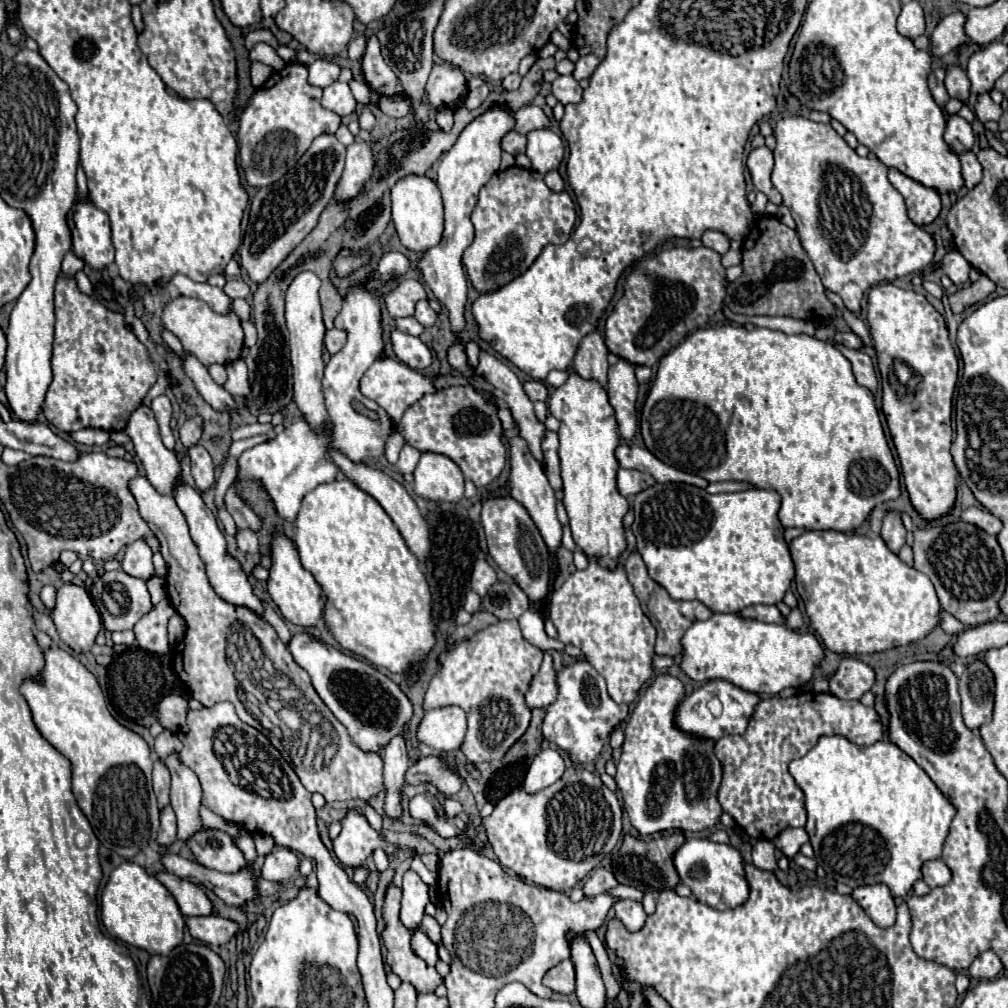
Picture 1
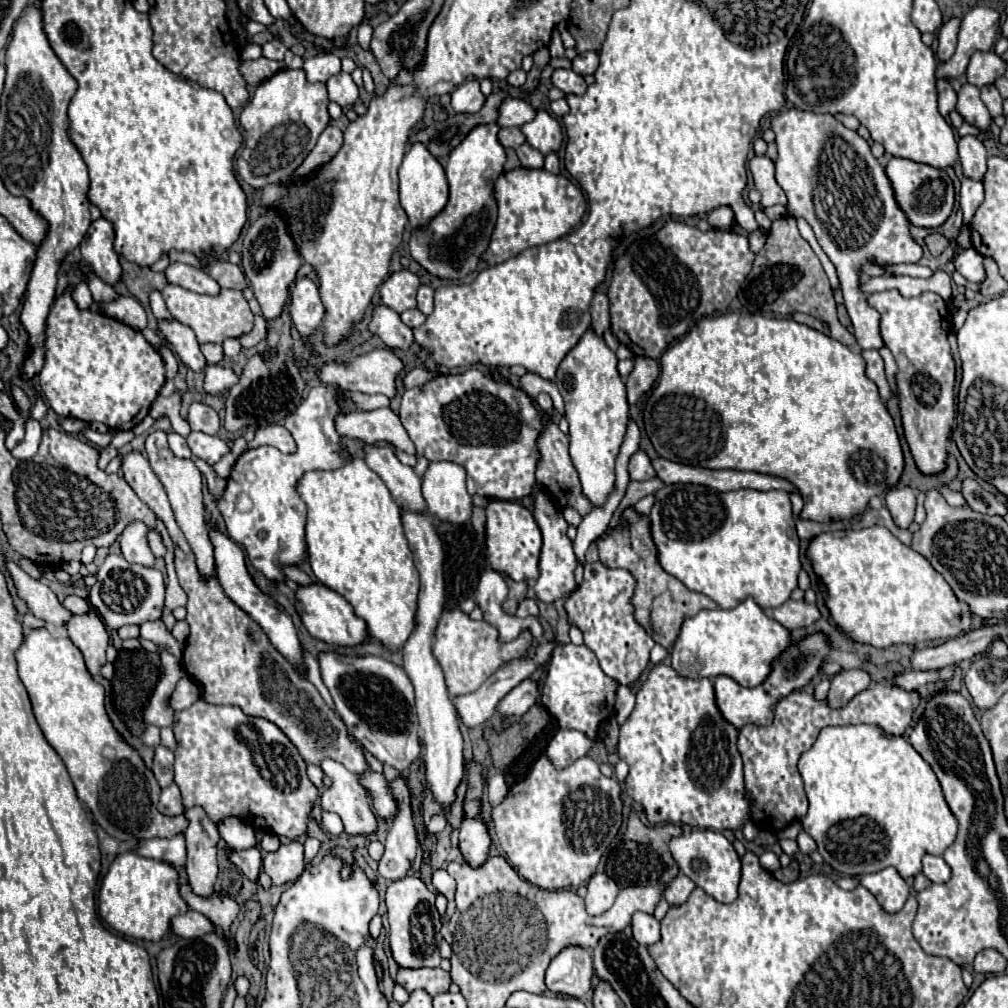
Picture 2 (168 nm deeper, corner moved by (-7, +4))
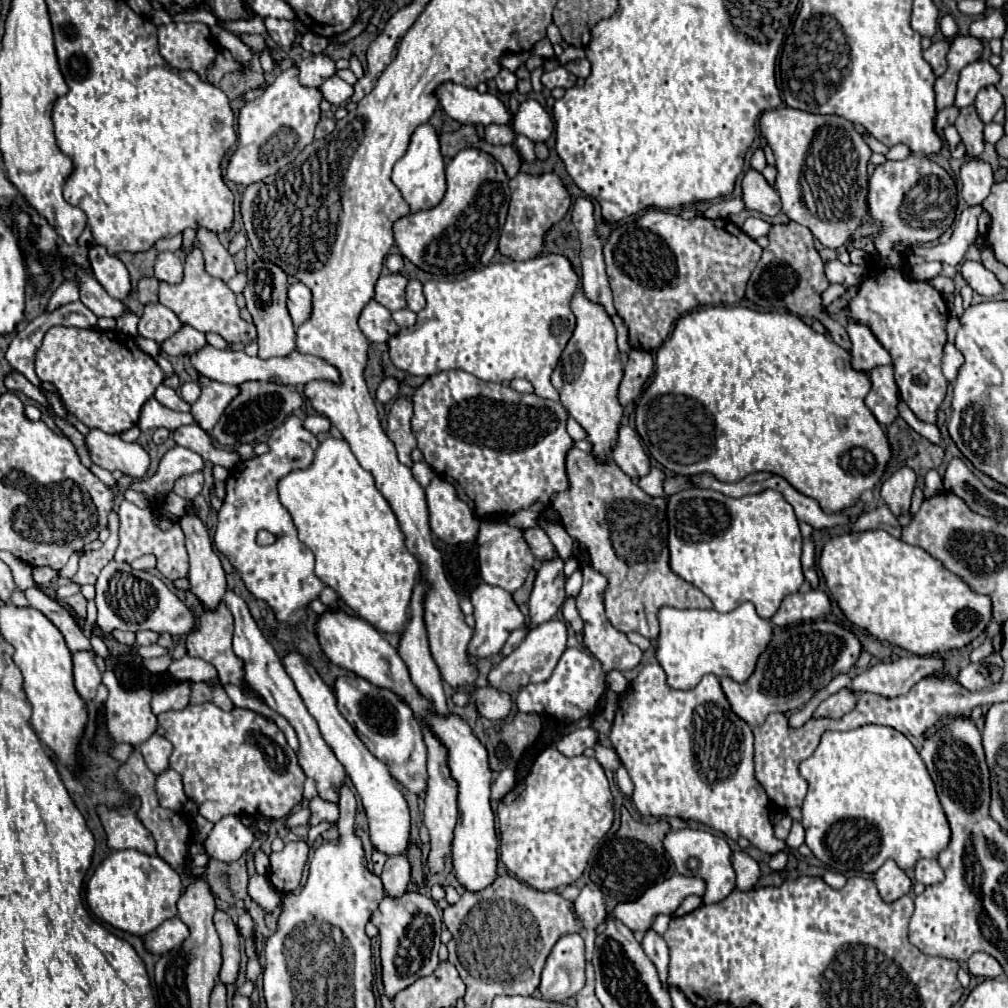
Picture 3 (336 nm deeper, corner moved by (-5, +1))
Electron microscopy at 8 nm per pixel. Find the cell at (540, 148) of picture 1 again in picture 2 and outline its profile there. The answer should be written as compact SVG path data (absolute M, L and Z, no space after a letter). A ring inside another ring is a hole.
M537 110L535 118L521 126L527 142L537 148L543 156L549 152L557 152L563 142L563 128L557 118L553 118L545 110Z

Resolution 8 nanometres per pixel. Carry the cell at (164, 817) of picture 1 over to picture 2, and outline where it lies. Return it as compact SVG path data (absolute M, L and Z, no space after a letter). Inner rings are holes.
M175 782L161 790L157 808L159 808L161 814L183 814L185 812L183 802L181 802L181 792L179 792L179 788L177 788Z

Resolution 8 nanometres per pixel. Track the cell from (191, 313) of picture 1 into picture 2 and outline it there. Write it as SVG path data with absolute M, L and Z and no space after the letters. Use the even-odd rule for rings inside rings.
M167 284L163 288L163 298L165 298L165 304L167 304L171 316L175 320L187 324L195 332L195 336L201 344L203 342L221 344L225 338L239 338L253 330L253 312L249 310L249 304L239 290L221 288L217 296L207 296L207 294L189 292L181 286Z

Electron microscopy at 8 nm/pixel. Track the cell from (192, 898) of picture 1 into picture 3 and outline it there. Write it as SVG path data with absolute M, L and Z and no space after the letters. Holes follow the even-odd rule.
M219 909L215 911L213 923L215 923L215 929L217 929L217 933L221 937L221 945L223 945L223 967L221 967L219 979L223 983L235 983L237 973L239 973L239 947L241 947L239 929L231 921L231 917Z

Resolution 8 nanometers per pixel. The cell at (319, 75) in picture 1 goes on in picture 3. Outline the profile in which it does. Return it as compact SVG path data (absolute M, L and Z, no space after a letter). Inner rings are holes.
M311 55L299 65L299 81L305 87L321 87L325 79L335 75L335 61L327 55Z

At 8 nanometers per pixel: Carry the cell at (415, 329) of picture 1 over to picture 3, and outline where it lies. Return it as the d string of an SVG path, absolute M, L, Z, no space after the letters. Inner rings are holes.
M399 309L399 311L393 311L393 319L399 327L413 327L413 323L417 321L417 315L409 309Z

